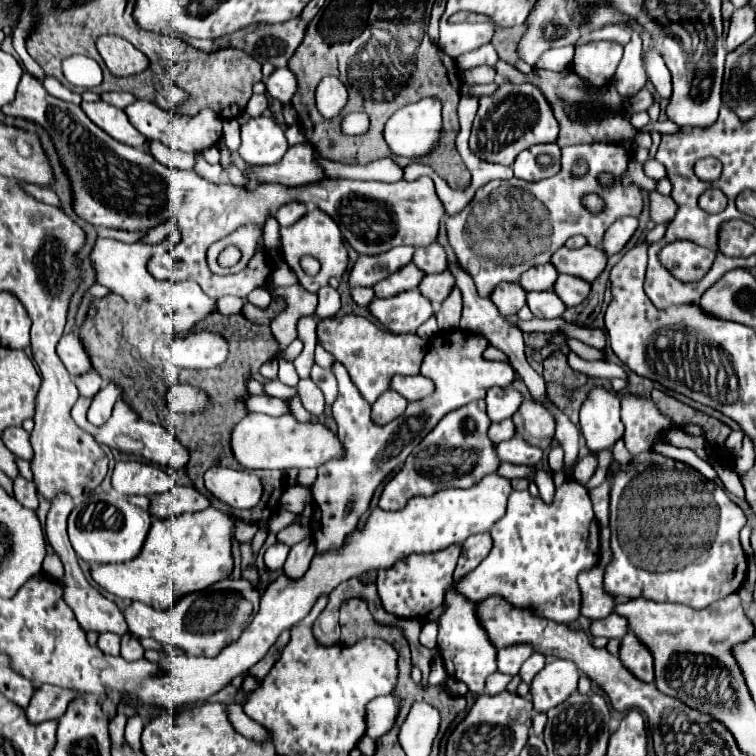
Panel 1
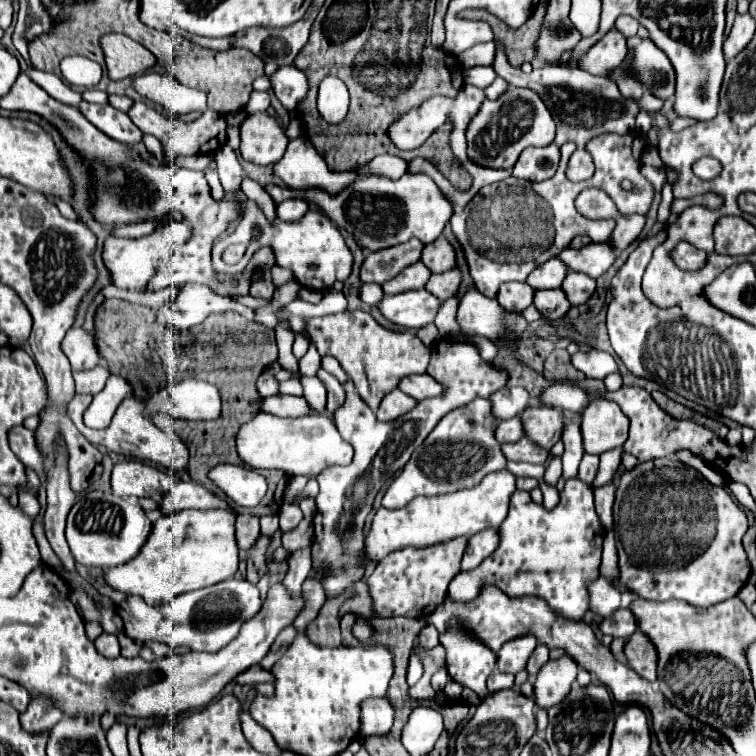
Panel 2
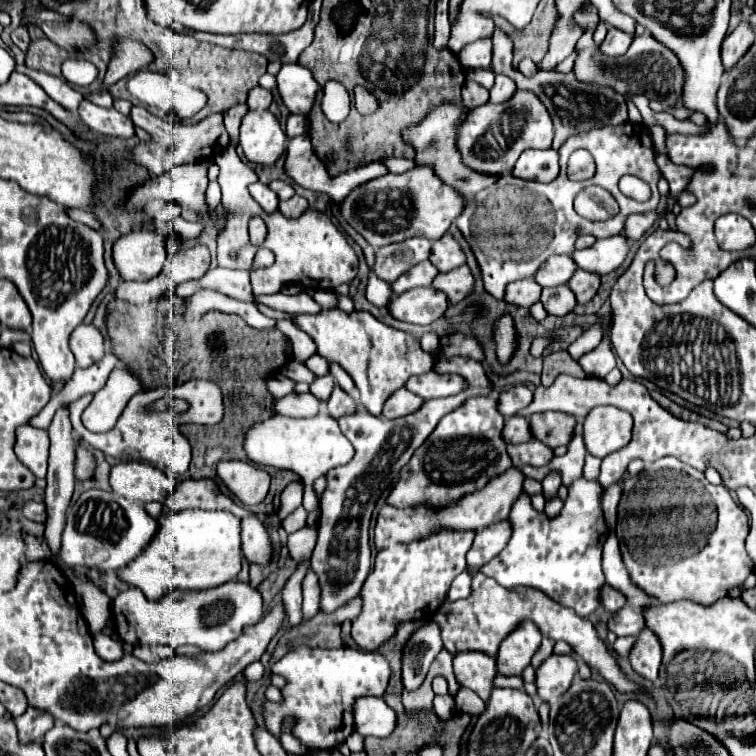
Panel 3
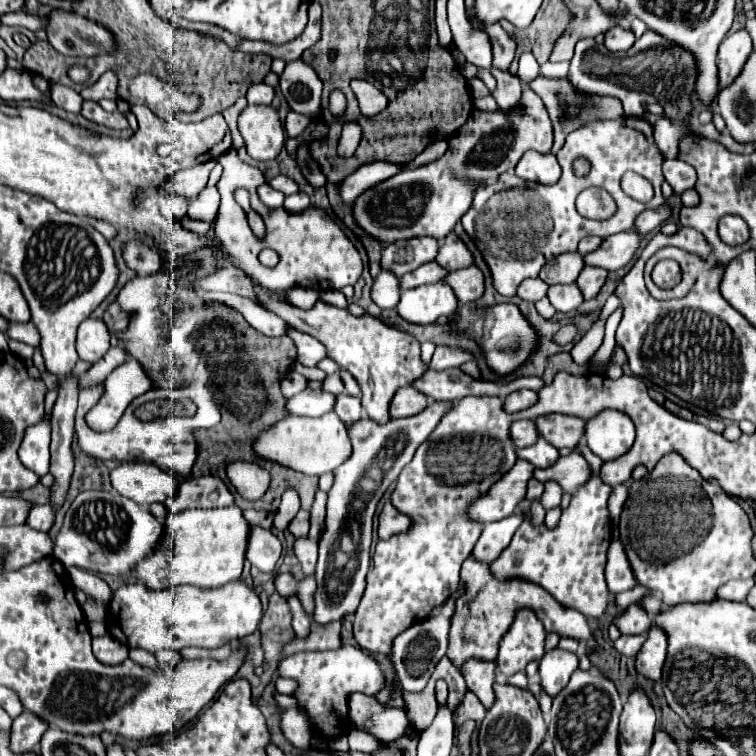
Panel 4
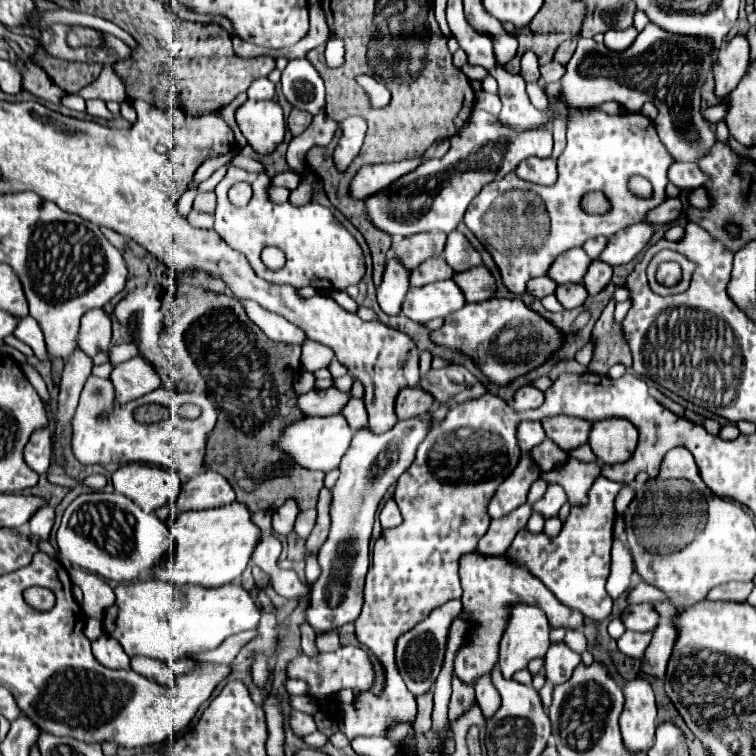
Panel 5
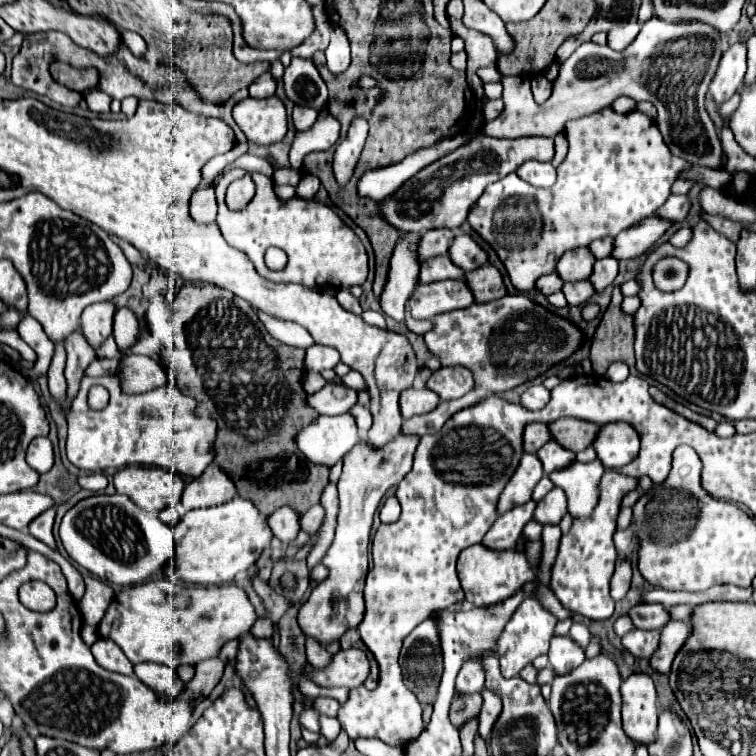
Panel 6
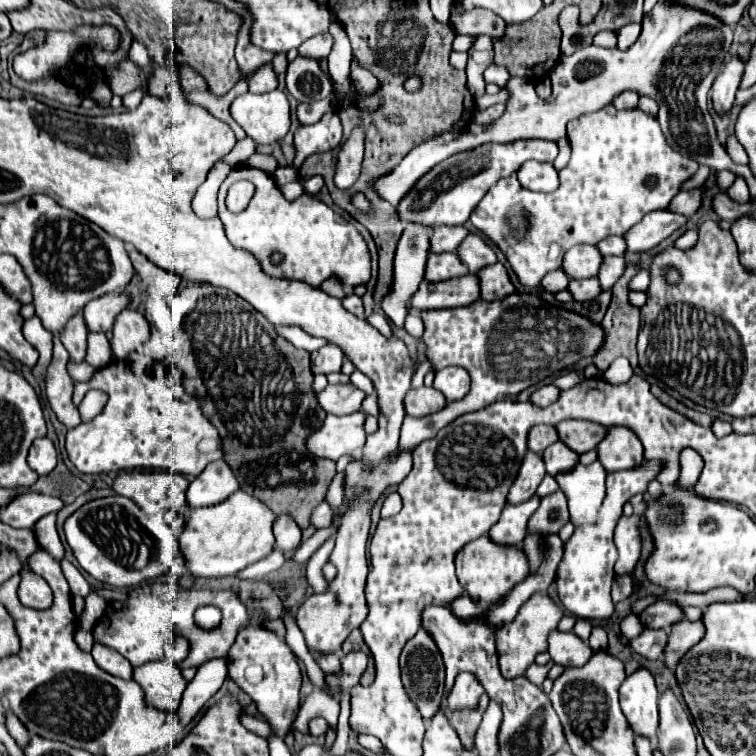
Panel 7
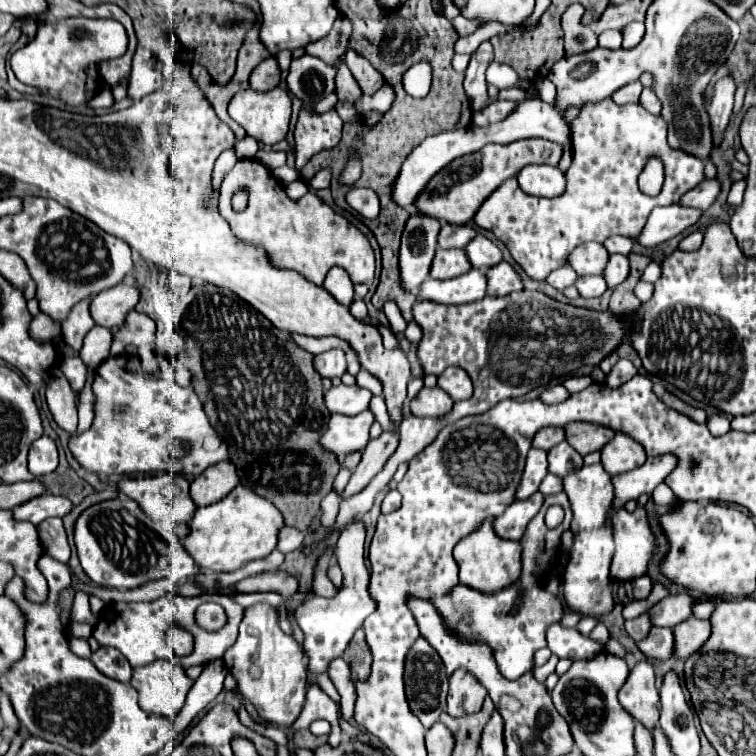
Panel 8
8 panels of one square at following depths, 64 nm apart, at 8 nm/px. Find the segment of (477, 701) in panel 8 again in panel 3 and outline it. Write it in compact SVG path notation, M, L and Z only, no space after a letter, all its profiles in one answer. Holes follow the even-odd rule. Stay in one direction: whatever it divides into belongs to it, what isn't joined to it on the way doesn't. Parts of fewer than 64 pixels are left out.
M476 574L472 580L472 596L466 600L456 600L456 602L446 600L442 604L442 608L434 614L434 618L436 618L436 622L440 622L442 642L450 654L454 650L480 650L480 652L486 652L488 656L496 656L500 642L508 634L512 634L522 622L532 620L544 638L552 638L554 642L558 642L558 640L568 642L572 652L582 662L586 662L590 668L596 668L596 672L608 684L612 684L618 692L622 692L622 694L644 692L644 688L640 684L632 682L624 674L624 670L618 666L616 658L612 656L610 648L606 646L606 642L602 642L598 638L598 634L588 618L580 618L572 610L558 606L540 590L524 590L524 588L506 590L496 580Z

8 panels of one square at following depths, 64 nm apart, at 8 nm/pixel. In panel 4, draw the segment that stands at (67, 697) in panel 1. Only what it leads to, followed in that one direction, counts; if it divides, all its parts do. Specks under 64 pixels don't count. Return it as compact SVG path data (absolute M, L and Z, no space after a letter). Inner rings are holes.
M24 710L18 718L12 722L12 738L10 738L10 748L14 752L30 752L38 748L42 734L48 730L48 722L40 722L36 714Z

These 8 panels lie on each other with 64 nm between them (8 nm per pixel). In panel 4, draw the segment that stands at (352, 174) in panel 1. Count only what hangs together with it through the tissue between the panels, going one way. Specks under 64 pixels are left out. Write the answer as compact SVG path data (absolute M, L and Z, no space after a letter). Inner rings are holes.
M437 141L433 145L427 147L421 154L416 156L414 160L404 162L404 164L400 164L400 166L404 166L404 170L406 170L406 168L408 168L408 170L417 168L418 166L442 157L447 149L447 141Z

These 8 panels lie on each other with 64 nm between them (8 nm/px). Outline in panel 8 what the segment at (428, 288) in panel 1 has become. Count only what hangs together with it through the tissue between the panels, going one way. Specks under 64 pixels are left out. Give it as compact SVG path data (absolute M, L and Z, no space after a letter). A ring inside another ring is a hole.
M500 262L498 266L488 268L486 278L488 278L486 296L508 296L510 292L522 290L520 276L508 262Z

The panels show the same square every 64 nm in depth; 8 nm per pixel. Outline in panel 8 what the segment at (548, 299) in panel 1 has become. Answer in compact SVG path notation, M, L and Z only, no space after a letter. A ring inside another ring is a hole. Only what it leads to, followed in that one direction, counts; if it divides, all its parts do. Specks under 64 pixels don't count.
M584 276L576 280L576 288L582 298L596 298L602 296L606 290L606 282L602 276Z

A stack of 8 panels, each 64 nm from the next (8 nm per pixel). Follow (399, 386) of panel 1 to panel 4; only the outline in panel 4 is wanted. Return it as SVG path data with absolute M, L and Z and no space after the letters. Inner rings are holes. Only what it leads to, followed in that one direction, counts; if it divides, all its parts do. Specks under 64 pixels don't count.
M446 368L442 372L428 370L412 384L432 400L460 400L464 396L483 395L505 398L514 391L524 388L538 391L544 385L542 378L537 376L521 376L507 385L474 380L460 368Z

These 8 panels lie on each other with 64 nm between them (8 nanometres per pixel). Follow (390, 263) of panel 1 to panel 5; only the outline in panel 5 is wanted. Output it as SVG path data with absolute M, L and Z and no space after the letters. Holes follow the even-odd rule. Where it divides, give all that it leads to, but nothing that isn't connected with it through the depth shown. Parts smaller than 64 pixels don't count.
M426 232L426 234L414 234L412 238L394 242L392 252L402 266L408 266L408 270L414 270L416 266L420 266L420 262L440 256L444 250L444 244L446 244L446 234Z

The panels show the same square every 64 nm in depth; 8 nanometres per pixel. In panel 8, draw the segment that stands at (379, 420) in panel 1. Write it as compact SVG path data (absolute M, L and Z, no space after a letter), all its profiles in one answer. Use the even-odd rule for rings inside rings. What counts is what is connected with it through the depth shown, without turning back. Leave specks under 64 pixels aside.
M422 388L410 400L410 412L414 416L444 416L452 408L452 398L440 388Z

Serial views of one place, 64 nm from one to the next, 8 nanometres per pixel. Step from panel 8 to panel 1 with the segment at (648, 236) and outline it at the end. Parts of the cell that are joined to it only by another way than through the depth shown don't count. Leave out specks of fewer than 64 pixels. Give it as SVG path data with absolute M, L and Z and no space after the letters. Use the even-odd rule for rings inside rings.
M586 244L578 250L560 248L550 262L560 274L572 274L576 278L584 278L586 282L594 282L606 266L606 254L600 248Z

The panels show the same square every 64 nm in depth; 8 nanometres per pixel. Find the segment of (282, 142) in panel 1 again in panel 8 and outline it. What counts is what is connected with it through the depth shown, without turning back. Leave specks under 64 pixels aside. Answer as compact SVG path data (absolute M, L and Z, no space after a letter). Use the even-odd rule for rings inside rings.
M272 88L268 92L240 90L228 106L228 114L246 130L248 136L256 138L262 144L276 144L286 138L290 126L290 96L282 88Z

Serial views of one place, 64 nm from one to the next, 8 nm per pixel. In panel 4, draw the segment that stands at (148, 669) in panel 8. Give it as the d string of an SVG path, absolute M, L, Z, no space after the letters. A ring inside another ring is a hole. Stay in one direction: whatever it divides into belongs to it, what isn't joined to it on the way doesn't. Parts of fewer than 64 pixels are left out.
M130 650L130 658L134 662L138 662L140 666L148 666L148 668L156 668L158 666L154 654L148 654L146 650Z

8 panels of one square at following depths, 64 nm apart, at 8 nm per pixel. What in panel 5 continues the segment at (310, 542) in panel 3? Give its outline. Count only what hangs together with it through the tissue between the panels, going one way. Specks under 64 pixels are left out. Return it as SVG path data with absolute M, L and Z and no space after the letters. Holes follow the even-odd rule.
M306 550L306 580L312 584L318 576L320 576L320 566L316 562L316 556L310 556L310 552Z

